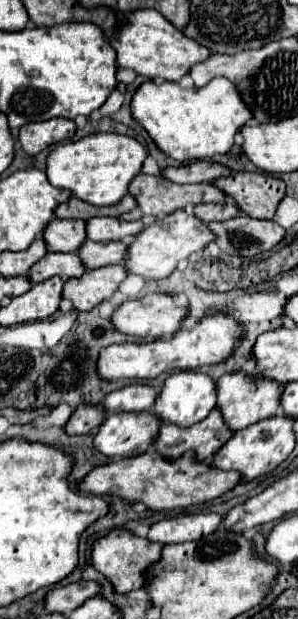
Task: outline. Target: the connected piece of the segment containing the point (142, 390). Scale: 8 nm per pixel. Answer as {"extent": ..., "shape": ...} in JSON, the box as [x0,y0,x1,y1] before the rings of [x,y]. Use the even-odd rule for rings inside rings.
{"extent":[100,382,156,412],"shape":[[[134,382],[130,386],[124,386],[116,392],[110,392],[100,406],[108,412],[140,412],[140,410],[150,410],[152,404],[156,402],[156,388],[150,384],[140,384]]]}

